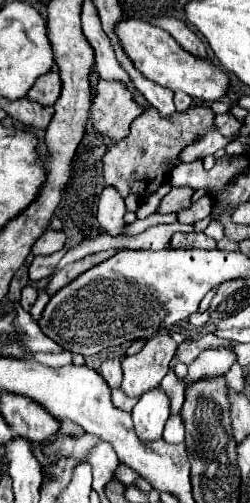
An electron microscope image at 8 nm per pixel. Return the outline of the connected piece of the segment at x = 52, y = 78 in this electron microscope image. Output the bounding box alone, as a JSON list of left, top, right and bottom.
[27,70,61,106]

